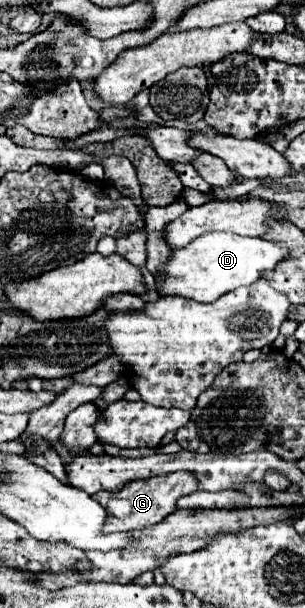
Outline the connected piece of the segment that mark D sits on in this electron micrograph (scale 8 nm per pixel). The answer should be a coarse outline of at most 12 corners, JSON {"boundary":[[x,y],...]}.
{"boundary":[[204,233],[170,253],[156,291],[212,303],[288,249]]}

